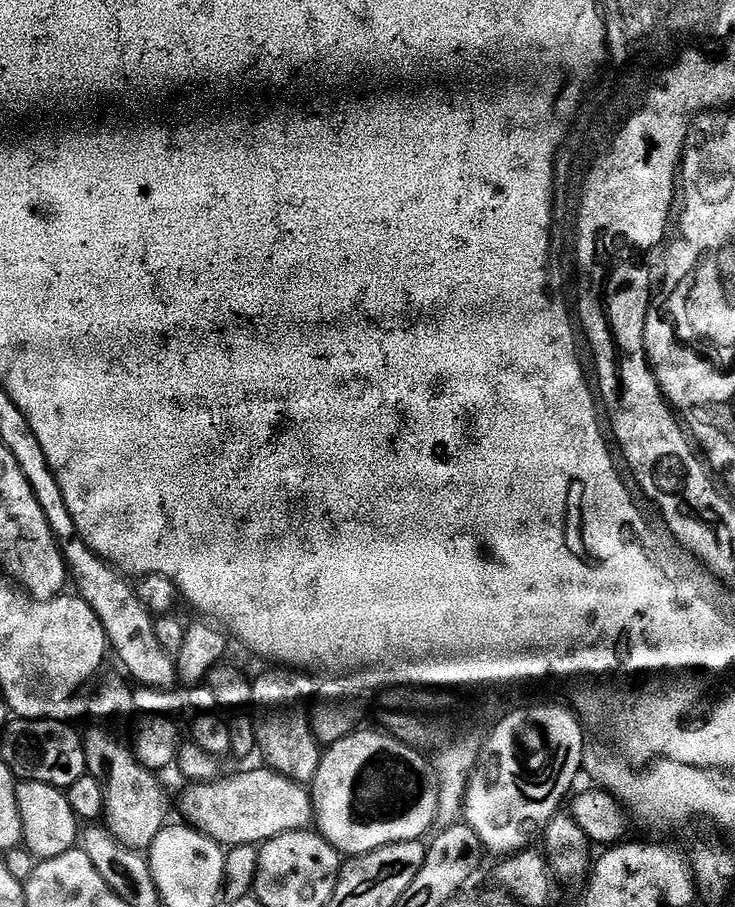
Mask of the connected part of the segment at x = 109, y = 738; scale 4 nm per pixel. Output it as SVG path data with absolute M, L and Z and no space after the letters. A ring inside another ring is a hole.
M92 728L83 733L88 771L100 779L104 787L104 820L109 832L127 848L147 850L154 838L166 826L168 796L153 769L147 768L134 751L131 743L123 744L108 728ZM165 819L165 820L164 820Z

